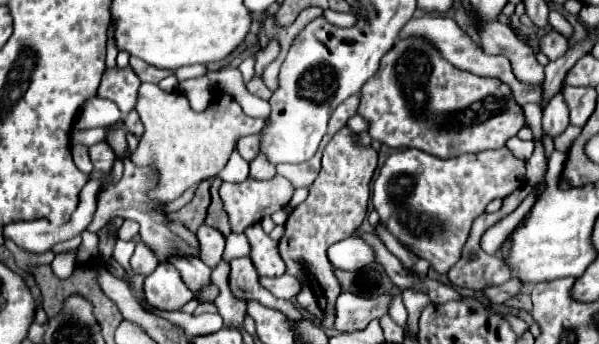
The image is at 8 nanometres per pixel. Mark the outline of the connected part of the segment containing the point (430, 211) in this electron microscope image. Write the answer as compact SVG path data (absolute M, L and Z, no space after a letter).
M417 148L397 150L393 152L379 170L379 176L373 182L373 206L379 212L381 224L399 224L399 232L407 232L405 236L399 234L399 240L407 250L415 256L425 258L437 274L445 274L461 256L461 248L467 240L469 228L473 220L485 210L485 206L496 198L503 199L521 188L525 184L525 162L517 160L507 148L499 150L485 150L477 154L461 154L457 158L435 158L425 154Z

